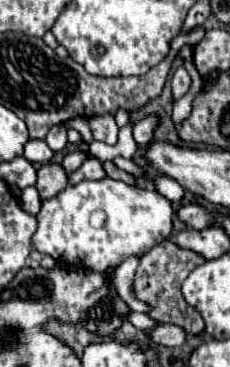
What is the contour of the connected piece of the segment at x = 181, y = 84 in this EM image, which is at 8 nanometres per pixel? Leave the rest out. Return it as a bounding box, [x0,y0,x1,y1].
[172,66,192,100]

